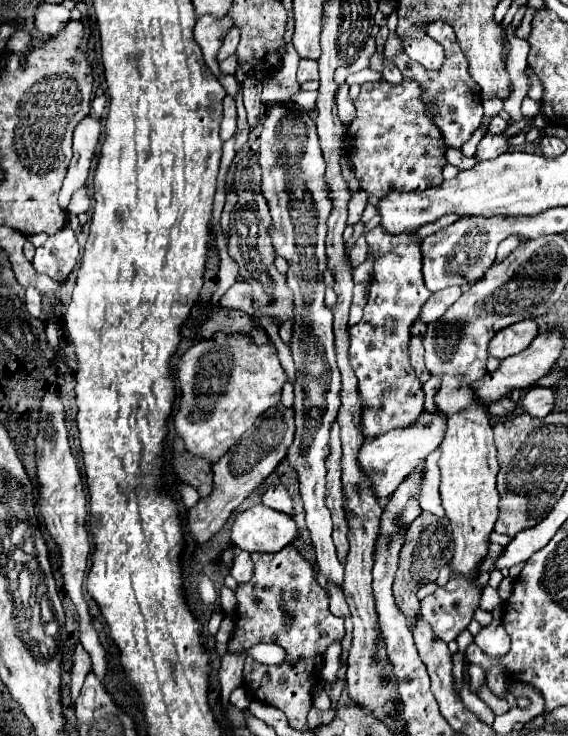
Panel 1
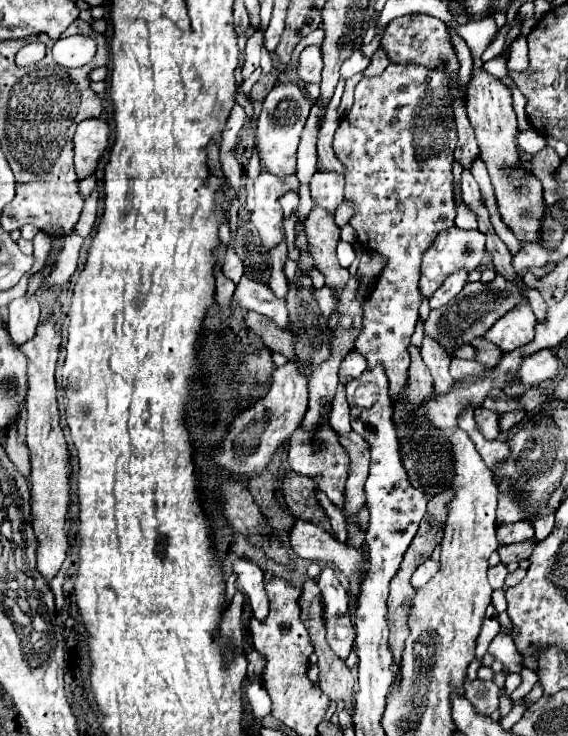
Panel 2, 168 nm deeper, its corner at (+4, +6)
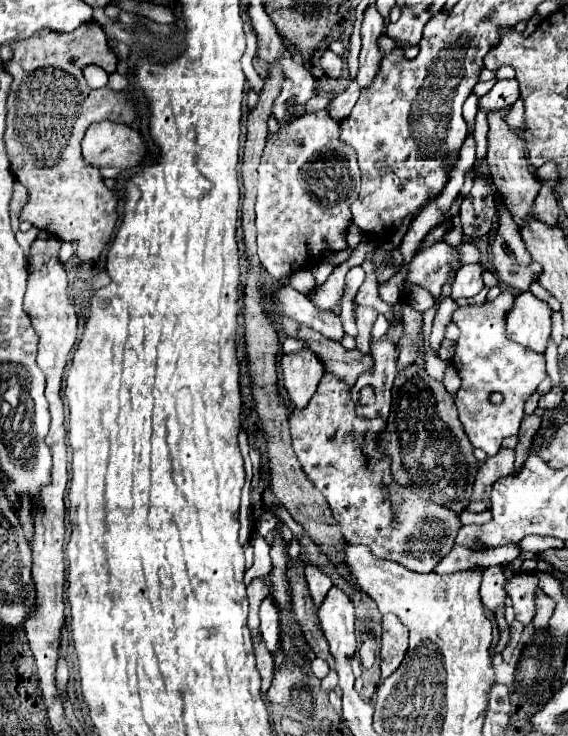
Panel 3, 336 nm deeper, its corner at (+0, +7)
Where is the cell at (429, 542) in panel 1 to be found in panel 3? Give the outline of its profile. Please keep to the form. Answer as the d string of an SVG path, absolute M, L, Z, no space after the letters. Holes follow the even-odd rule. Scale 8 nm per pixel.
M393 614L383 616L383 634L381 634L381 680L391 676L407 652L407 628Z

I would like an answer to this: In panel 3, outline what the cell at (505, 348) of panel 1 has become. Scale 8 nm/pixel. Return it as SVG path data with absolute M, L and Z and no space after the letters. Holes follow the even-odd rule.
M531 292L515 296L515 306L507 314L507 334L513 342L543 354L551 336L551 308Z

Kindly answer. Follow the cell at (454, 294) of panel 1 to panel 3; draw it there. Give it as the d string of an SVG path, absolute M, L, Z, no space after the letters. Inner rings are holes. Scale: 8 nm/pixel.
M465 264L453 282L453 292L451 298L457 300L467 300L475 294L479 294L483 288L483 266L481 264Z

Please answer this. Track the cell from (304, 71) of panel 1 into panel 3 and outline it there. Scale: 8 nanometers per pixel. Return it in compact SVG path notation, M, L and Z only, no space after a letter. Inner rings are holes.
M327 50L321 58L321 68L325 72L327 78L339 78L343 74L343 68L345 68L345 62L341 56L333 54L331 50Z

